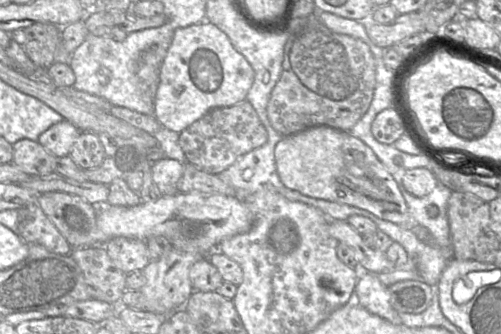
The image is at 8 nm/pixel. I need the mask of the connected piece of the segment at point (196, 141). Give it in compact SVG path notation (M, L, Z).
M246 99L229 107L209 111L179 134L186 161L199 170L217 175L230 167L238 157L264 145L267 139L264 125Z

